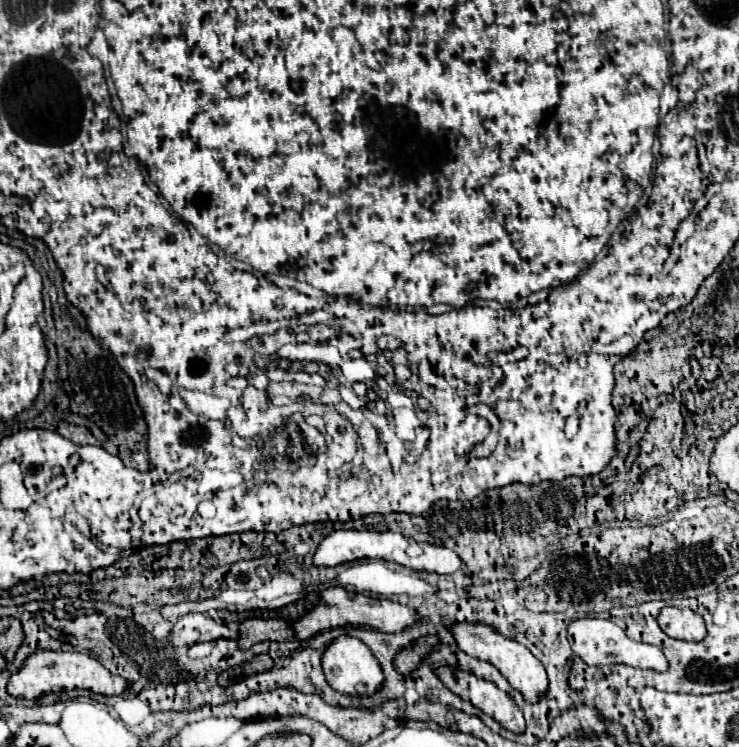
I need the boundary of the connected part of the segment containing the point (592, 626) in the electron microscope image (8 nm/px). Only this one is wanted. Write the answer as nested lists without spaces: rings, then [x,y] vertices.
[[[576,619],[568,627],[568,641],[572,651],[586,663],[586,665],[614,665],[614,663],[624,663],[630,667],[640,667],[640,669],[654,669],[654,671],[666,671],[668,669],[668,659],[664,653],[648,643],[636,643],[626,637],[626,633],[614,625],[608,619]]]

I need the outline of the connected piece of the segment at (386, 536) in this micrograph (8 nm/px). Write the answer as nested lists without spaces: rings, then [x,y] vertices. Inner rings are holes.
[[[334,531],[328,535],[322,545],[318,545],[312,563],[316,567],[334,567],[340,563],[350,563],[356,559],[384,559],[398,565],[404,565],[414,571],[426,571],[426,573],[438,573],[438,575],[450,575],[460,567],[460,557],[446,547],[436,547],[428,543],[416,543],[414,539],[406,539],[400,533],[378,533],[378,531]]]

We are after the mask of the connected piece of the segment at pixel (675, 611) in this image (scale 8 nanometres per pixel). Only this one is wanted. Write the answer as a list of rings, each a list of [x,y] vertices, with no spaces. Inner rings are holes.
[[[664,607],[658,615],[658,625],[668,637],[674,637],[674,639],[702,641],[706,637],[704,619],[692,609]]]

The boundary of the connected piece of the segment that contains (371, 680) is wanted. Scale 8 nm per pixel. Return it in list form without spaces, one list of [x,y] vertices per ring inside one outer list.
[[[344,635],[344,637],[338,637],[334,643],[330,643],[330,647],[322,657],[322,667],[324,667],[328,685],[342,695],[370,697],[378,691],[378,687],[382,687],[384,675],[382,675],[382,669],[378,667],[374,653],[360,639],[354,639],[354,637]]]

